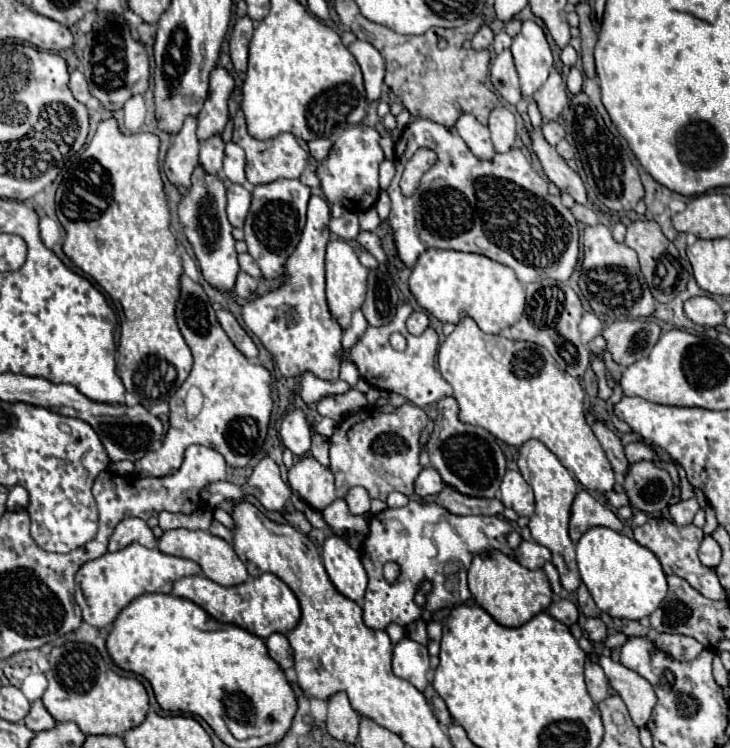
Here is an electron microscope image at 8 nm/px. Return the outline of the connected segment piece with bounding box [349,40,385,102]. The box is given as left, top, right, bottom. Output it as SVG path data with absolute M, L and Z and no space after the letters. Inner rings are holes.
M357 40L349 46L351 54L355 56L355 60L361 66L363 72L363 82L365 82L365 90L367 90L367 100L375 102L381 96L381 84L383 84L383 76L385 76L385 60L383 56L369 44L363 40Z

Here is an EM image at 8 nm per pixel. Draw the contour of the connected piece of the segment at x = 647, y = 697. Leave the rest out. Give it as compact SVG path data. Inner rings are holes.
M599 656L599 666L603 668L613 692L619 694L621 700L625 702L631 714L631 720L639 728L643 728L657 702L653 686L645 678L641 678L637 672L625 668L621 662L615 662L607 656Z

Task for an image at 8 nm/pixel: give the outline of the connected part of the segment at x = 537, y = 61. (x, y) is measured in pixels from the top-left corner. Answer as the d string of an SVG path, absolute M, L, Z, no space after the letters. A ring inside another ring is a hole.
M525 20L521 32L513 38L511 54L521 80L521 94L529 98L543 86L553 66L553 54L541 26Z

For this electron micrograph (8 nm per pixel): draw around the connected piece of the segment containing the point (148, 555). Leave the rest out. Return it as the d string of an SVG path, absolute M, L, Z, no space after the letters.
M133 542L119 552L107 552L101 558L91 560L79 568L75 576L75 602L81 606L83 620L87 624L97 628L109 628L131 600L149 592L169 594L173 590L173 582L189 574L201 574L201 566L193 560L165 554L159 548L149 550Z

